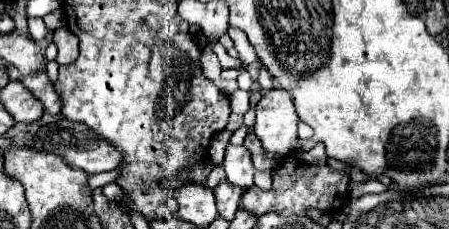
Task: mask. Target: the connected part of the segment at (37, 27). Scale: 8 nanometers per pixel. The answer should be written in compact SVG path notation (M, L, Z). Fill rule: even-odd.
M35 18L35 20L29 20L29 34L33 40L43 40L47 36L47 28L43 24L41 18Z

